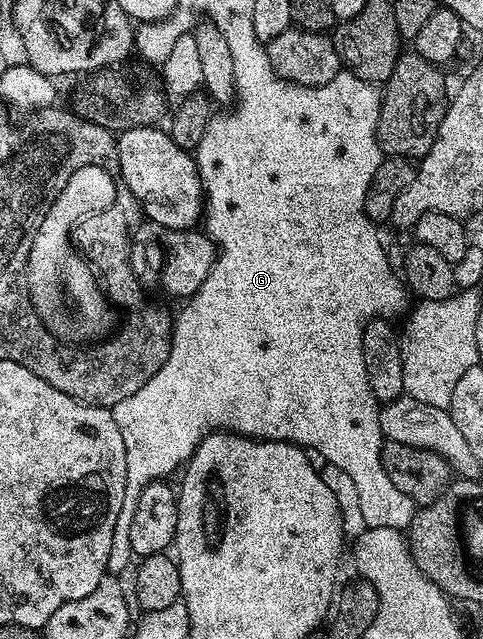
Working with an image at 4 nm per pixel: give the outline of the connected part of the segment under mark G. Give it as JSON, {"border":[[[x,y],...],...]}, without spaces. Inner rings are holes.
{"border":[[[252,25],[242,27],[238,31],[238,39],[246,47],[243,55],[232,55],[235,69],[236,106],[233,113],[238,117],[238,123],[246,123],[246,127],[238,127],[234,131],[234,123],[230,123],[226,113],[215,114],[206,127],[204,137],[200,137],[200,145],[193,152],[193,159],[198,164],[199,177],[202,179],[202,189],[205,192],[204,231],[209,235],[217,247],[217,259],[207,275],[207,279],[200,285],[197,292],[185,300],[183,309],[174,319],[174,331],[170,334],[170,352],[164,365],[132,397],[124,397],[112,409],[116,417],[116,425],[120,425],[120,433],[124,437],[124,453],[128,457],[128,481],[124,485],[124,505],[120,509],[120,517],[116,517],[116,529],[112,533],[112,549],[108,549],[106,570],[111,576],[121,576],[121,571],[129,565],[130,559],[135,558],[132,541],[128,541],[128,529],[132,525],[132,513],[136,513],[136,501],[140,493],[150,483],[165,480],[174,470],[190,462],[192,453],[200,445],[204,436],[212,431],[233,431],[235,435],[245,435],[247,439],[275,439],[285,443],[294,443],[297,447],[309,449],[322,461],[336,465],[336,469],[344,469],[348,477],[356,485],[356,493],[360,493],[360,510],[367,527],[380,529],[396,529],[402,531],[409,528],[416,510],[414,500],[410,499],[388,477],[382,468],[382,445],[384,436],[378,425],[379,404],[368,385],[368,377],[364,369],[364,349],[362,348],[362,331],[370,319],[386,319],[390,315],[401,316],[407,310],[407,288],[403,280],[390,268],[390,259],[382,248],[382,239],[378,236],[375,220],[366,215],[366,193],[370,188],[372,177],[384,158],[384,152],[378,143],[378,114],[382,104],[382,91],[375,84],[364,81],[360,77],[349,73],[340,73],[332,77],[322,87],[309,87],[302,91],[304,85],[289,83],[282,79],[272,69],[270,58],[265,46],[259,44]],[[286,123],[308,124],[307,139],[258,139],[258,143],[234,143],[234,139],[246,139],[246,135],[286,135]]]}

